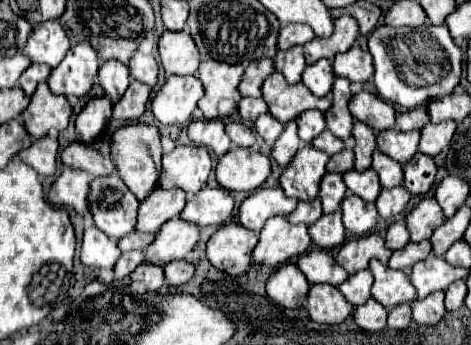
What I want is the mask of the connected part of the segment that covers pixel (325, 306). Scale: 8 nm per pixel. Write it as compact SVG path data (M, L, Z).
M312 284L306 302L310 318L318 324L340 324L352 318L354 312L354 306L340 294L340 290L328 284Z

